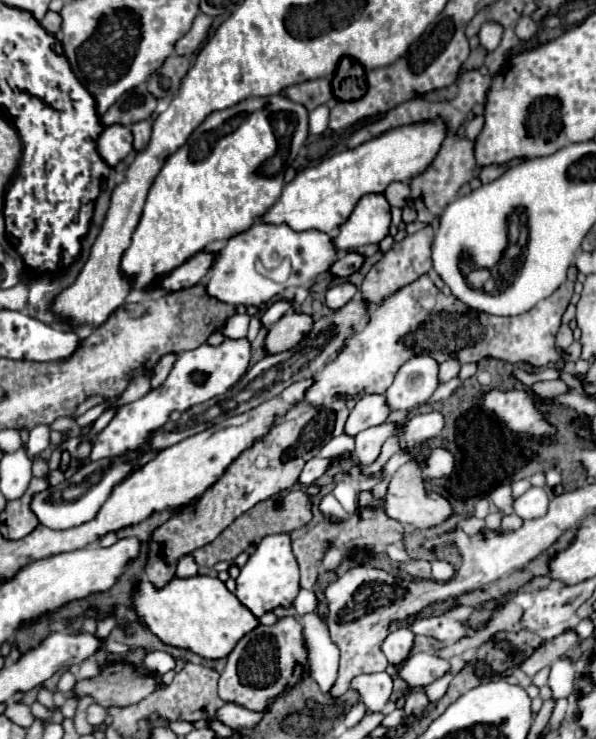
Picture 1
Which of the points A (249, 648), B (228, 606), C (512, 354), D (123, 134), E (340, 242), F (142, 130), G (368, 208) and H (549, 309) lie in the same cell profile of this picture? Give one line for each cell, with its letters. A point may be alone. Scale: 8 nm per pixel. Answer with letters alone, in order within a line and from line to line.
A
B
C H
D
E G
F

